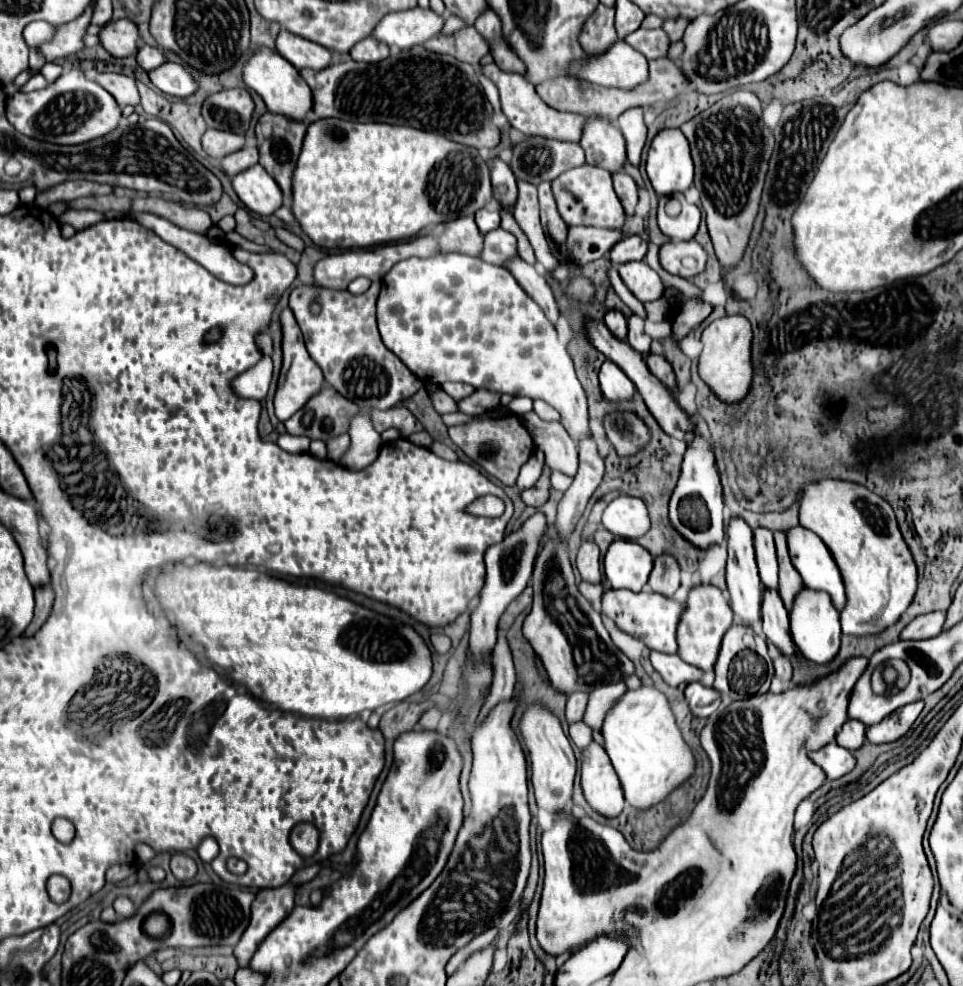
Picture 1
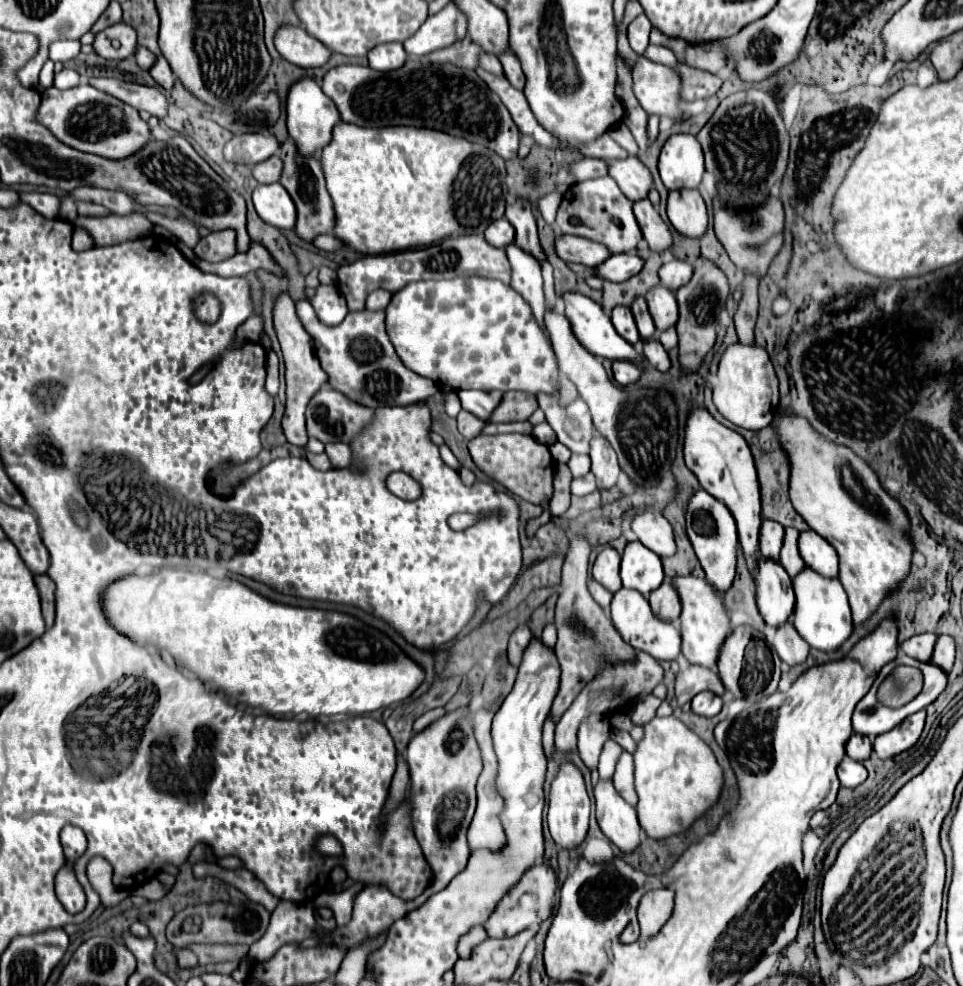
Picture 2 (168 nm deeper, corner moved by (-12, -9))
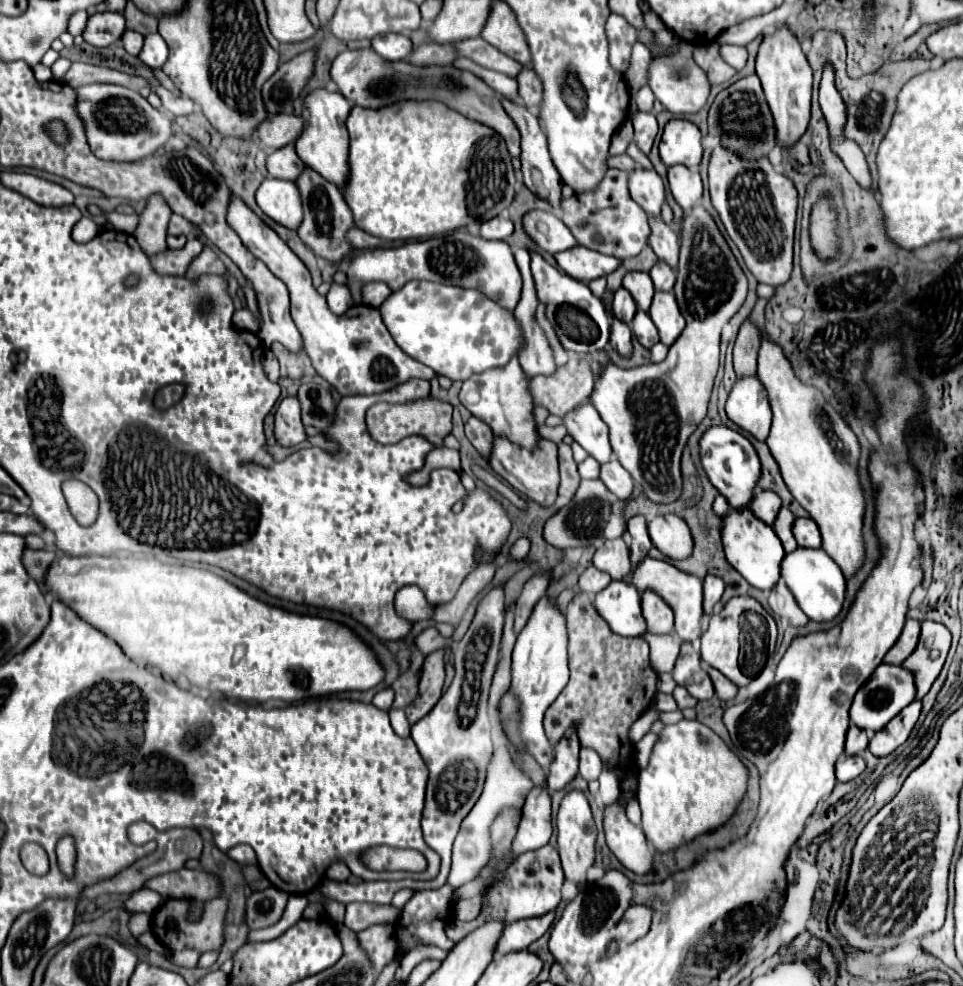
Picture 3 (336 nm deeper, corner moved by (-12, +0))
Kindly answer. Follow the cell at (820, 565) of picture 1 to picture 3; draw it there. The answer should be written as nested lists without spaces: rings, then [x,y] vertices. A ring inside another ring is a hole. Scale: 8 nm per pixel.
[[[804,517],[802,519],[796,519],[792,531],[794,531],[794,537],[796,537],[796,541],[798,541],[800,547],[818,549],[822,545],[818,525],[812,519],[804,519]]]

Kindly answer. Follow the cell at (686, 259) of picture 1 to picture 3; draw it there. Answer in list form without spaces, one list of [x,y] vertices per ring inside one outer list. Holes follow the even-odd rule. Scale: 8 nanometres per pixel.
[[[658,261],[650,269],[650,277],[652,277],[656,291],[672,291],[672,287],[676,283],[676,273],[664,261]]]

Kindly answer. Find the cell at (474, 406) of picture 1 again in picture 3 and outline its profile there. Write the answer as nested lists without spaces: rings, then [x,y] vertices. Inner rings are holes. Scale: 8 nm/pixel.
[[[572,357],[564,367],[558,367],[556,375],[532,377],[530,391],[536,405],[546,407],[552,415],[564,417],[590,397],[592,371],[588,371],[588,363],[580,363],[580,357]]]

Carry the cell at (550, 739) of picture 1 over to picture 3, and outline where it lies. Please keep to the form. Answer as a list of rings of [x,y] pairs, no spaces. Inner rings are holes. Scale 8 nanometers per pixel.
[[[570,791],[562,799],[560,811],[558,811],[558,853],[562,859],[562,869],[564,869],[566,879],[574,881],[576,885],[586,883],[586,871],[594,863],[596,835],[598,835],[596,823],[592,819],[592,811],[590,811],[586,797],[580,791]]]

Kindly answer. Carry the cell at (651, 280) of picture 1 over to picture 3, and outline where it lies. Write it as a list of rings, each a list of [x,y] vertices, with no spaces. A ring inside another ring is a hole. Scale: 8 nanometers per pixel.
[[[656,291],[648,313],[650,313],[650,317],[652,317],[652,321],[658,329],[660,343],[670,347],[680,337],[682,329],[686,327],[684,317],[682,317],[682,313],[678,309],[678,303],[674,299],[674,293]]]

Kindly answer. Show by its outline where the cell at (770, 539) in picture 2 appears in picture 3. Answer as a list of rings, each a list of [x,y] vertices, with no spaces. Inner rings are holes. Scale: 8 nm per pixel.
[[[756,491],[750,503],[750,509],[754,511],[754,515],[768,525],[774,523],[780,507],[782,507],[782,501],[774,491]]]

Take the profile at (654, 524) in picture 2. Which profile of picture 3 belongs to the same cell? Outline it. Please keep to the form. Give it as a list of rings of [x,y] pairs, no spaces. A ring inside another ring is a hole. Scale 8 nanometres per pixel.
[[[658,515],[648,521],[652,543],[668,559],[686,559],[692,555],[692,533],[690,527],[678,515]]]

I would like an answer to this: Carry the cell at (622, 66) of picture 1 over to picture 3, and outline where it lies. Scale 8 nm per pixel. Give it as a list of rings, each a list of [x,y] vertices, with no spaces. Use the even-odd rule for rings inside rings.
[[[686,43],[686,51],[680,51],[676,55],[664,57],[664,59],[654,59],[650,65],[650,81],[648,85],[652,87],[656,99],[674,115],[686,115],[686,113],[698,113],[710,95],[710,83],[704,71],[694,63],[690,45]]]

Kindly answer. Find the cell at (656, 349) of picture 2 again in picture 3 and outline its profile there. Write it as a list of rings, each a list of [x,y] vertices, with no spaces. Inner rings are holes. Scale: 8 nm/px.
[[[636,311],[634,319],[632,319],[632,331],[636,335],[636,339],[640,341],[640,345],[644,345],[646,349],[650,349],[652,345],[658,343],[658,329],[654,327],[650,315],[646,311]]]

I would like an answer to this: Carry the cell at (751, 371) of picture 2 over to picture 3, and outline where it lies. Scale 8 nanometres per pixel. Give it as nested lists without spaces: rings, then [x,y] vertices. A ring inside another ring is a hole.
[[[756,375],[736,379],[728,395],[726,413],[728,419],[736,423],[740,429],[748,431],[758,441],[766,441],[770,431],[772,411],[770,411],[766,391]]]

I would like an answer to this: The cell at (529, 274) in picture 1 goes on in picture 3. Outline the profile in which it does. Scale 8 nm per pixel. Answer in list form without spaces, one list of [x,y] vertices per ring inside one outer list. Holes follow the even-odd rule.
[[[702,205],[684,213],[680,237],[682,247],[674,295],[686,319],[686,329],[670,347],[668,357],[662,363],[636,369],[622,369],[614,363],[600,367],[594,357],[582,357],[594,371],[594,391],[590,399],[610,427],[610,443],[616,459],[632,479],[642,485],[644,495],[658,505],[674,503],[682,495],[680,459],[688,437],[708,413],[708,401],[718,371],[720,331],[742,307],[748,293],[744,271],[712,215]]]

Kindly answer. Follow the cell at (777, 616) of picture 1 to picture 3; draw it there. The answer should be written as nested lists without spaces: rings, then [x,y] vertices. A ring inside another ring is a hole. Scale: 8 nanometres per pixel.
[[[744,509],[744,511],[730,511],[728,515],[724,515],[720,533],[722,533],[722,545],[724,545],[728,563],[750,585],[754,585],[762,591],[770,591],[780,579],[780,563],[786,555],[774,529],[766,523],[760,523],[760,519],[756,519],[750,509]]]

